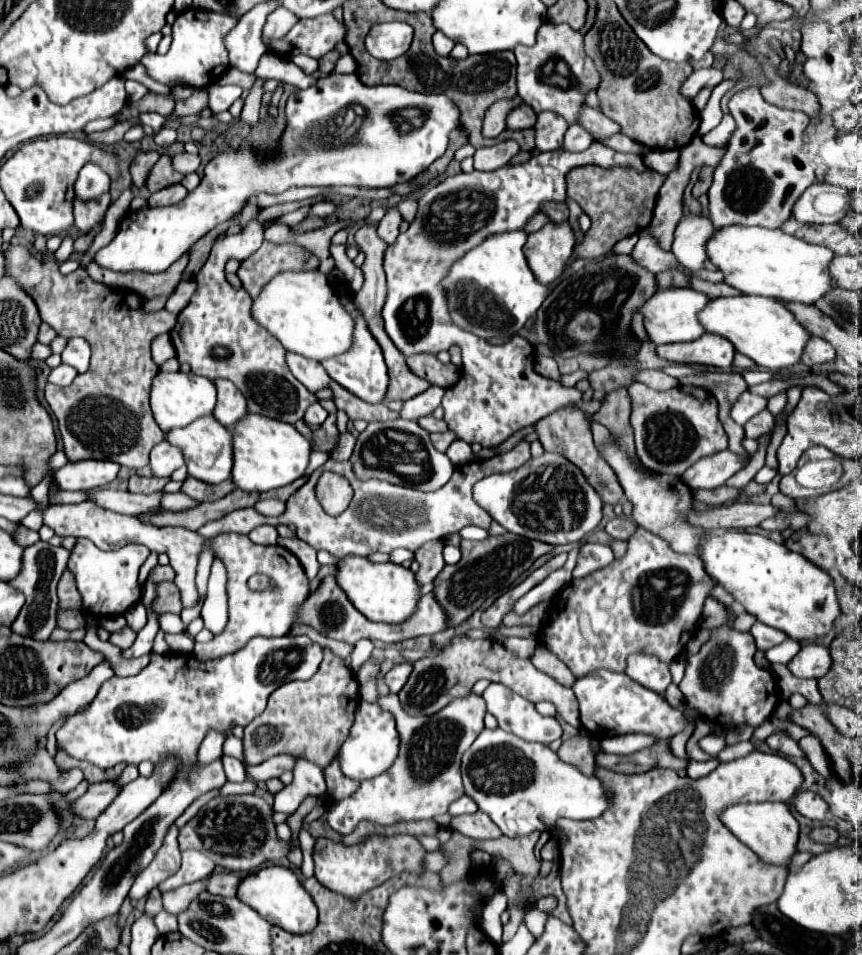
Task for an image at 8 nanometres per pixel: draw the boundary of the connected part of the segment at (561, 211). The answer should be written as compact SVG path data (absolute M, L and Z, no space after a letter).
M551 203L551 207L543 209L555 223L565 223L569 219L569 207L565 203Z

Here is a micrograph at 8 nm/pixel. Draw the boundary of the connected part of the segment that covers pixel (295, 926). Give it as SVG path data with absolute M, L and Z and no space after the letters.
M273 865L273 867L265 867L259 869L251 875L247 875L241 883L239 883L239 891L237 897L247 903L249 907L253 907L263 919L267 919L269 923L295 933L295 935L305 935L311 933L311 929L317 927L319 921L319 909L313 901L313 897L305 891L303 883L297 879L297 875L281 865Z

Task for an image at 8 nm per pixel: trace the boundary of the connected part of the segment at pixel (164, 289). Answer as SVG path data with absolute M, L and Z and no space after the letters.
M183 255L167 271L163 271L159 275L115 275L113 271L107 271L107 269L99 267L95 261L91 261L87 267L87 273L99 283L105 283L109 287L135 289L135 291L141 291L141 295L145 299L151 299L151 297L159 297L159 295L169 297L175 291L177 283L181 281L185 265L187 265L187 255Z

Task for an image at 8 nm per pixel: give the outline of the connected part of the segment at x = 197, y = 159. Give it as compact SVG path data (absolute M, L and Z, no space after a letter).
M179 153L173 157L175 169L181 173L197 173L201 167L201 155L189 155L189 153Z

